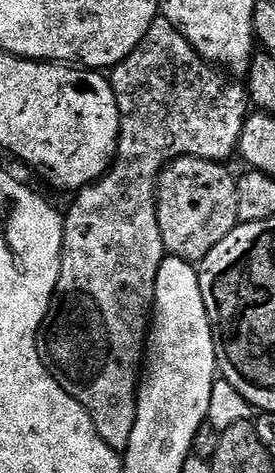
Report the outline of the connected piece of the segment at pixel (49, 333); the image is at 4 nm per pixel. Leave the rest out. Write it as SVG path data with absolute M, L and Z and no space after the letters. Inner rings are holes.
M157 19L153 26L147 30L145 37L138 43L137 48L123 62L119 62L109 73L111 88L117 101L119 127L116 139L115 156L104 175L95 180L89 187L74 196L71 208L65 211L63 221L63 256L59 259L59 280L55 286L55 293L43 317L43 323L39 327L39 333L35 337L35 352L39 355L39 362L44 372L55 378L55 383L75 403L80 403L87 410L95 431L111 447L126 448L127 441L133 431L135 420L135 397L137 394L137 376L141 371L141 360L145 355L145 336L149 330L149 292L153 287L155 274L159 272L159 266L163 264L165 252L160 246L159 226L155 220L155 192L157 190L158 175L167 166L184 158L203 159L206 162L223 163L224 160L235 155L238 150L240 136L235 131L235 115L239 115L239 99L248 99L244 84L239 81L227 88L221 97L213 100L213 95L205 83L199 83L203 77L194 71L191 62L196 62L197 56L190 44L180 37L170 25L161 19Z

